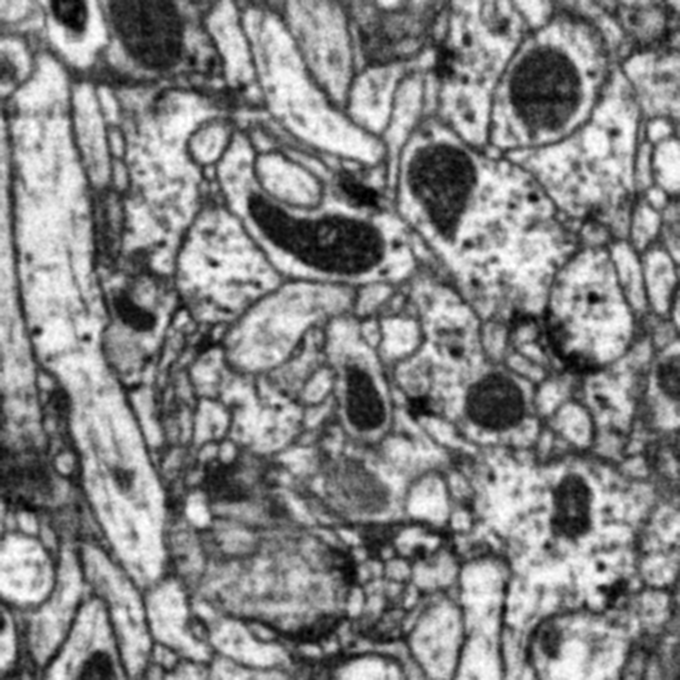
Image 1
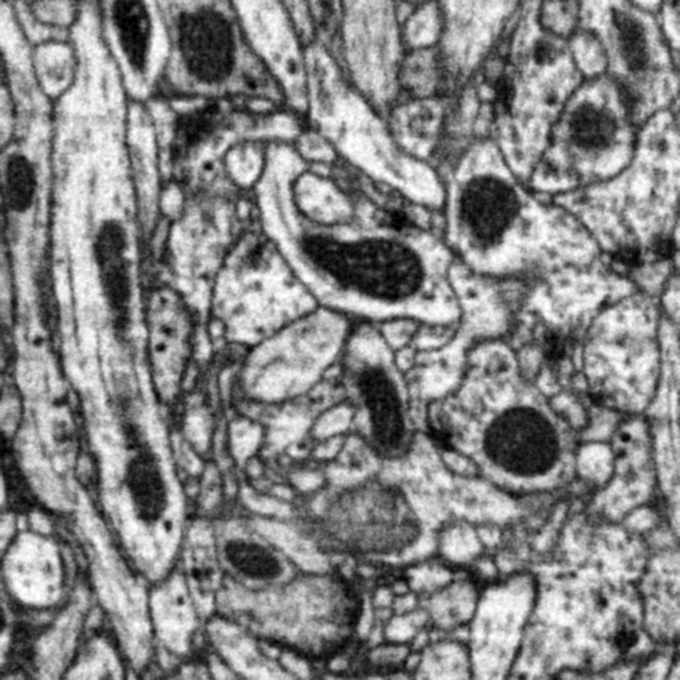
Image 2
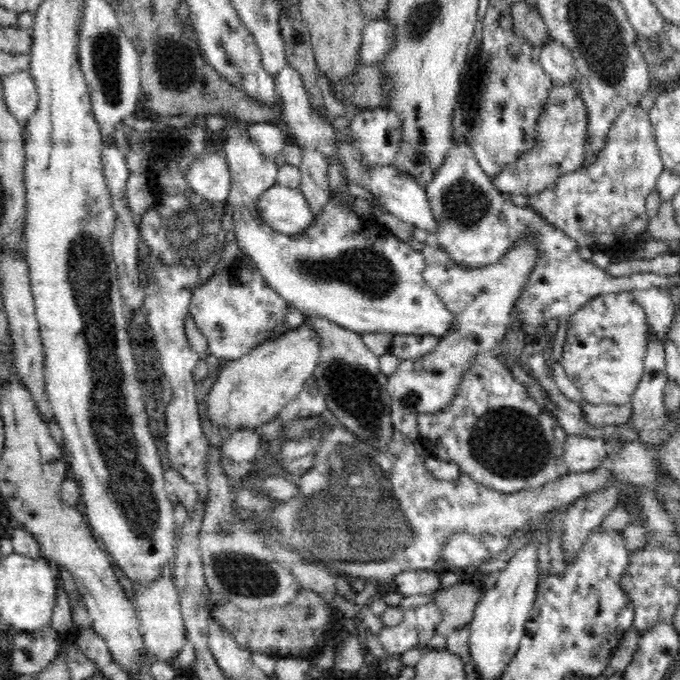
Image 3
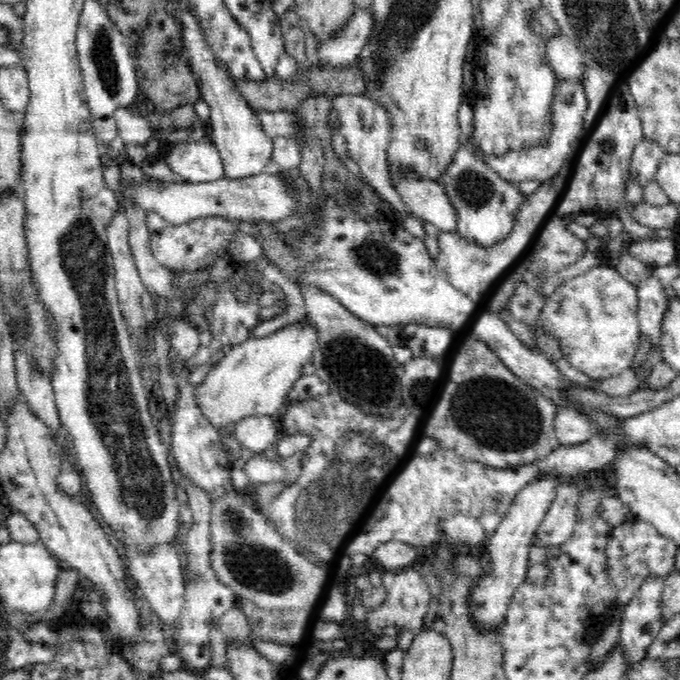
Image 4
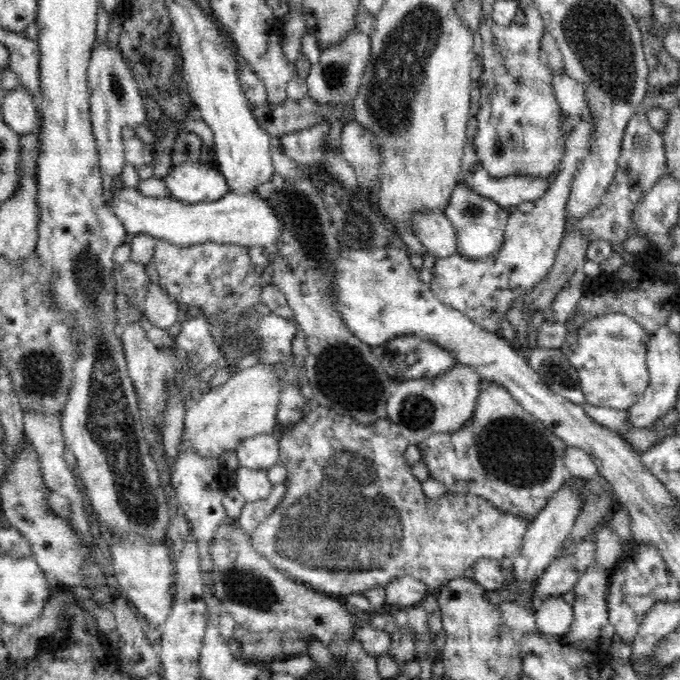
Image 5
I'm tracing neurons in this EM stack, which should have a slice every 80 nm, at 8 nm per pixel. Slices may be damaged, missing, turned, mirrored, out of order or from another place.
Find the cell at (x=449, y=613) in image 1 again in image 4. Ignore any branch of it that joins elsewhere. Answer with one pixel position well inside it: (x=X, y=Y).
(x=427, y=670)

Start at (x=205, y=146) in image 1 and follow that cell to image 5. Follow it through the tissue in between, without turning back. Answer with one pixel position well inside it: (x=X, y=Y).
(x=199, y=182)

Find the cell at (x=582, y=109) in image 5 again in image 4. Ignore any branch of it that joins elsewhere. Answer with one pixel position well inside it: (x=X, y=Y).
(x=564, y=55)

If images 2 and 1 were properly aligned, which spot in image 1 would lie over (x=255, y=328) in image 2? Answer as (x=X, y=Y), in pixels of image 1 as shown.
(x=222, y=314)

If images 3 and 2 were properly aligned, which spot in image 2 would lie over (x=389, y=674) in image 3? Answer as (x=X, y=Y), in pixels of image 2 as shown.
(x=392, y=671)

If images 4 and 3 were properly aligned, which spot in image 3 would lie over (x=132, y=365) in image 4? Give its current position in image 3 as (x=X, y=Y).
(x=132, y=381)

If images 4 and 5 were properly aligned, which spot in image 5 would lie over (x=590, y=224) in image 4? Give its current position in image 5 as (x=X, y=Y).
(x=608, y=258)

